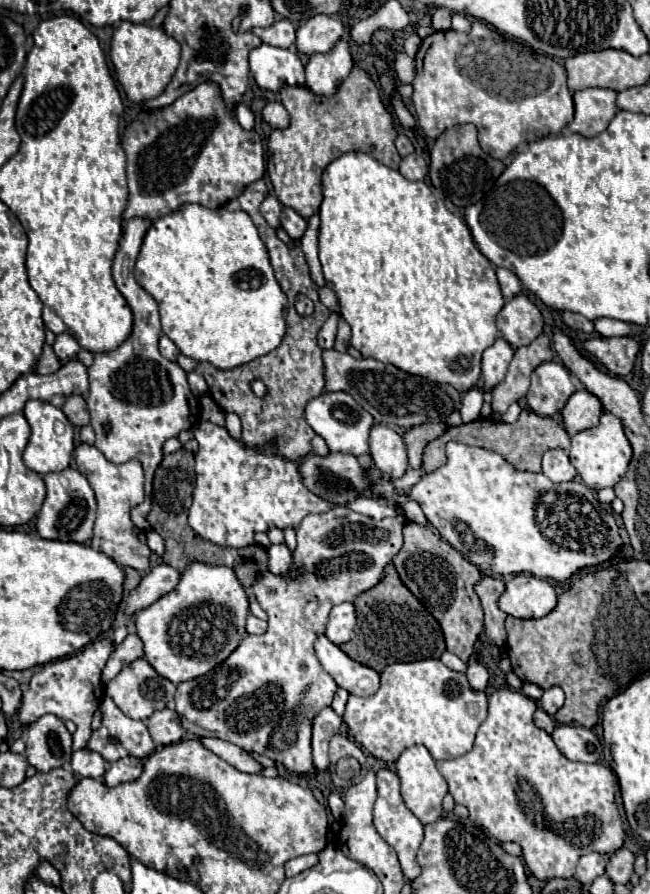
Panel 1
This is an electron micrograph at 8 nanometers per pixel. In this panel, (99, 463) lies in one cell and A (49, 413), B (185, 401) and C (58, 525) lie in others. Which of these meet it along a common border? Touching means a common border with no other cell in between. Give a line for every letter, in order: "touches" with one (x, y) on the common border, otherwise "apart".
A: touches (72, 454)
B: touches (143, 483)
C: touches (94, 497)

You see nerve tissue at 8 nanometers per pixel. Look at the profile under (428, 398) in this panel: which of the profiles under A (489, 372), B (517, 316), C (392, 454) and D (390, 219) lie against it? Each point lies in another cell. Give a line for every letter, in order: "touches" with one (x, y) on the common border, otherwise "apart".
A: apart
B: apart
C: touches (388, 425)
D: touches (414, 374)

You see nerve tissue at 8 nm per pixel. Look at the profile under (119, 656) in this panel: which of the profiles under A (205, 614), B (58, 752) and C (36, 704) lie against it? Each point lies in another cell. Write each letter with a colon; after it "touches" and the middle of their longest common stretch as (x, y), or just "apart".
A: touches (141, 640)
B: apart
C: touches (105, 665)

